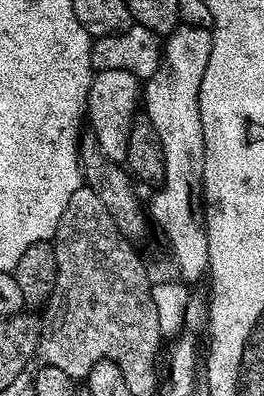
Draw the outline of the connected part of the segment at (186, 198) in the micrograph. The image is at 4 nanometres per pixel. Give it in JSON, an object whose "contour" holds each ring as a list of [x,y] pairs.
{"contour":[[[179,25],[164,40],[160,69],[143,83],[143,89],[153,95],[153,118],[149,123],[155,129],[163,153],[163,177],[154,190],[158,191],[153,200],[147,203],[147,215],[169,246],[169,259],[177,270],[176,278],[186,285],[193,285],[209,270],[205,228],[198,216],[197,219],[193,216],[193,187],[195,191],[195,160],[203,147],[199,85],[212,52],[213,32],[209,27]]]}

